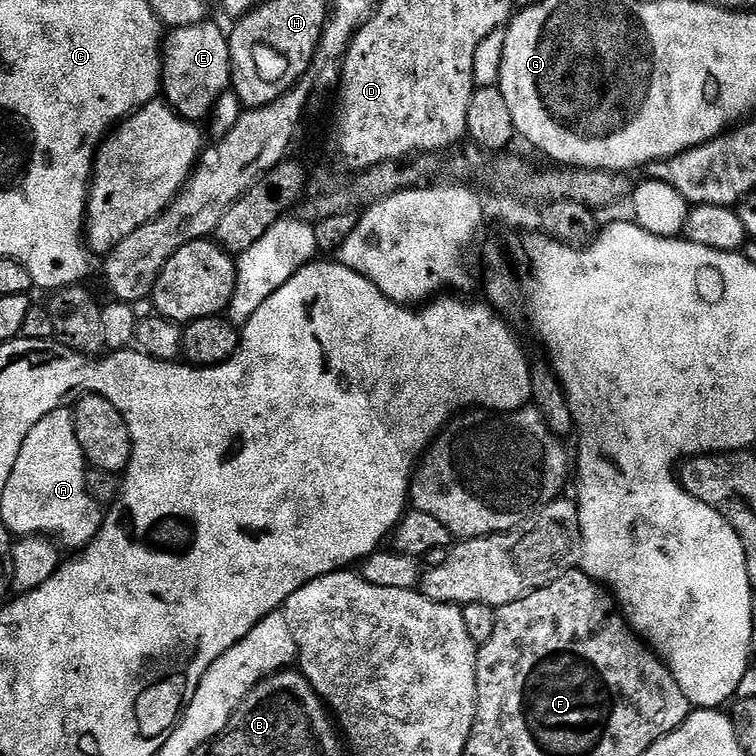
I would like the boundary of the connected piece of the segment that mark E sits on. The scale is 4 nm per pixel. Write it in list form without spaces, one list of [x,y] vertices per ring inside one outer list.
[[[205,22],[171,29],[162,44],[162,96],[183,120],[201,122],[212,112],[216,99],[234,84],[229,33]]]

